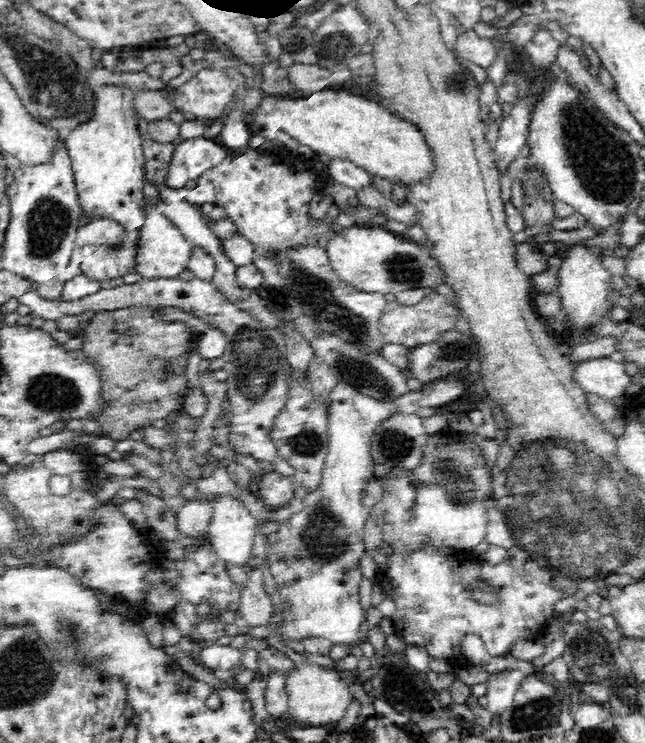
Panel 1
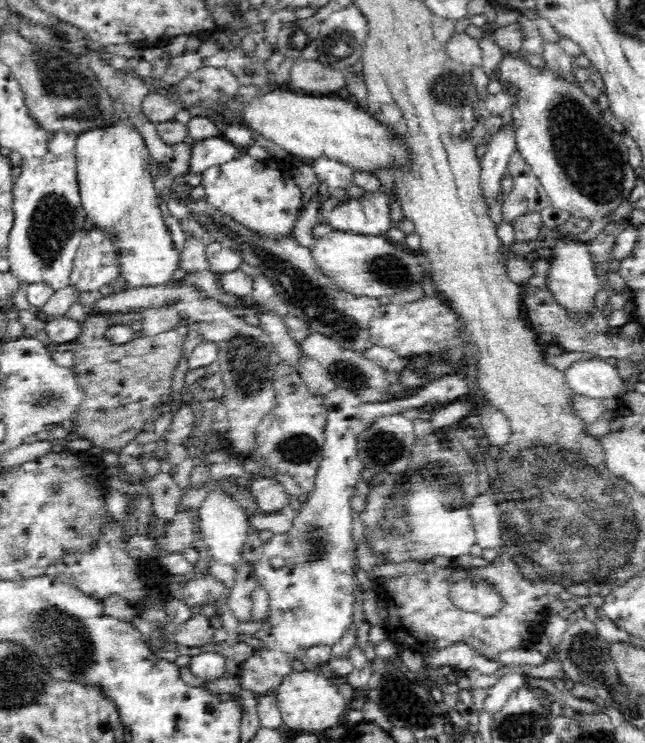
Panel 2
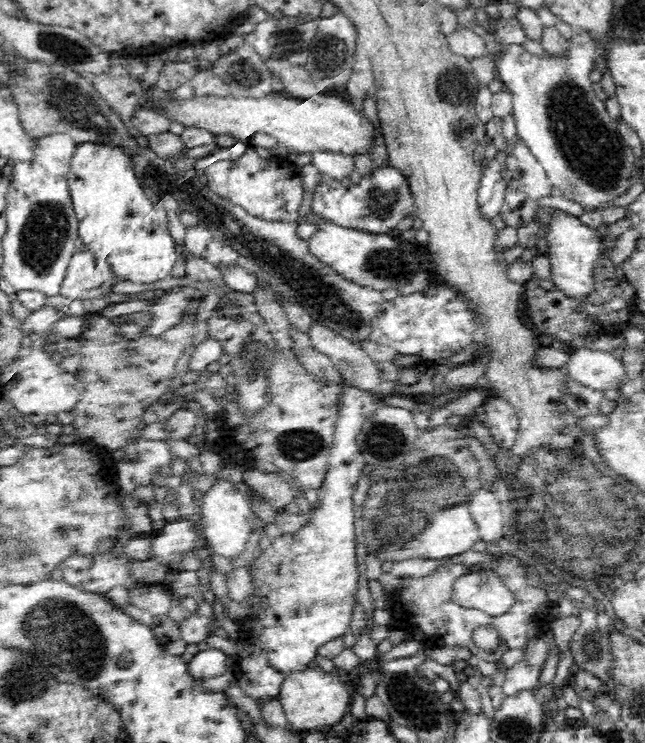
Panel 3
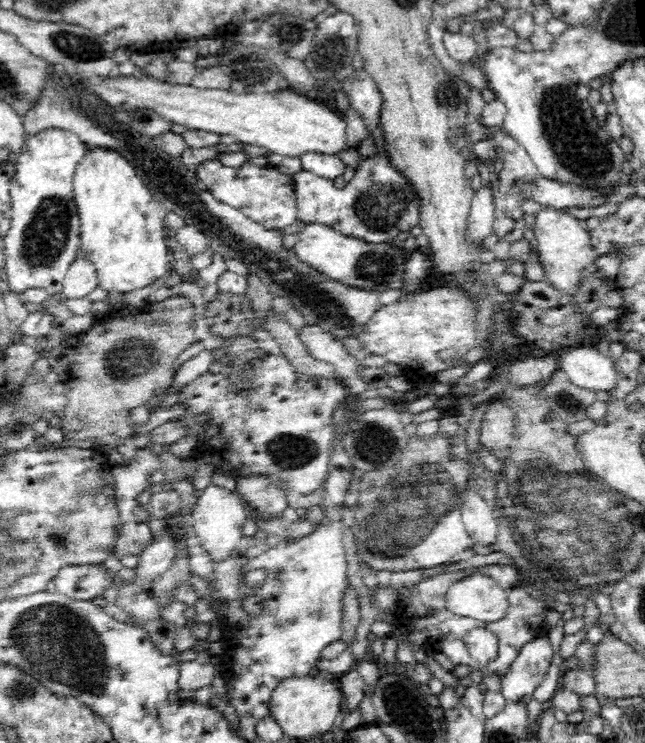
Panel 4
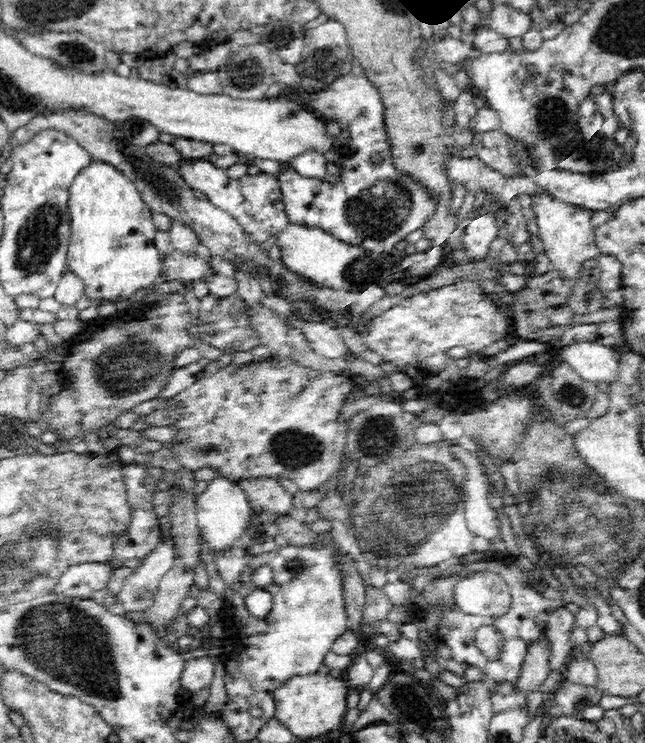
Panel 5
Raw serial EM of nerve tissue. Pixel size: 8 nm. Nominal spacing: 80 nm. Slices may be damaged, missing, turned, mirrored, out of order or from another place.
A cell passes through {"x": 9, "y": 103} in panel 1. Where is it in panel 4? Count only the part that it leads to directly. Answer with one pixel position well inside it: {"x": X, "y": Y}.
{"x": 2, "y": 129}

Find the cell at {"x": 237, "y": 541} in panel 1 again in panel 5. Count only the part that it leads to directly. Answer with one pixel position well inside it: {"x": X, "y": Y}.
{"x": 223, "y": 512}

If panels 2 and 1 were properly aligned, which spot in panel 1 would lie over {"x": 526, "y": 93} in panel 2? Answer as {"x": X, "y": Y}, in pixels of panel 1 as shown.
{"x": 533, "y": 89}

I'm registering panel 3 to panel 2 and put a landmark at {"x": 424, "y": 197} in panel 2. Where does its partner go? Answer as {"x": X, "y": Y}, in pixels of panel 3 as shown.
{"x": 429, "y": 192}

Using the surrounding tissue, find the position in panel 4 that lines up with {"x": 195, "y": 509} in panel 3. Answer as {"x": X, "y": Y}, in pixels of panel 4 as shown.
{"x": 190, "y": 514}

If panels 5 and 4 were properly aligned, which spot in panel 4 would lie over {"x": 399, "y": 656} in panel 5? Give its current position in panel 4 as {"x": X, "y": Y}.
{"x": 393, "y": 660}

